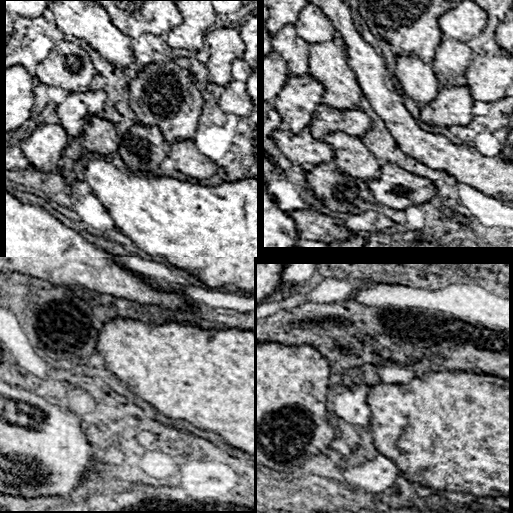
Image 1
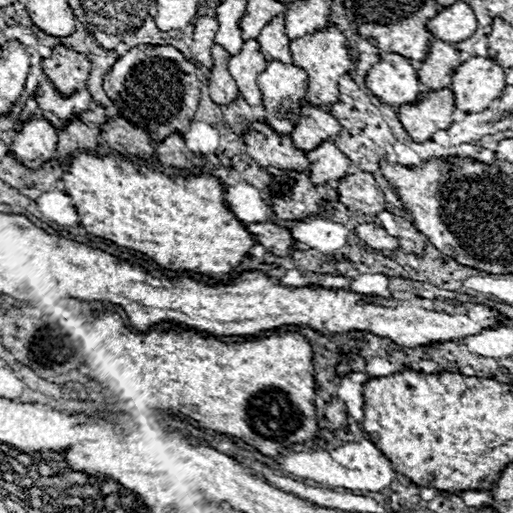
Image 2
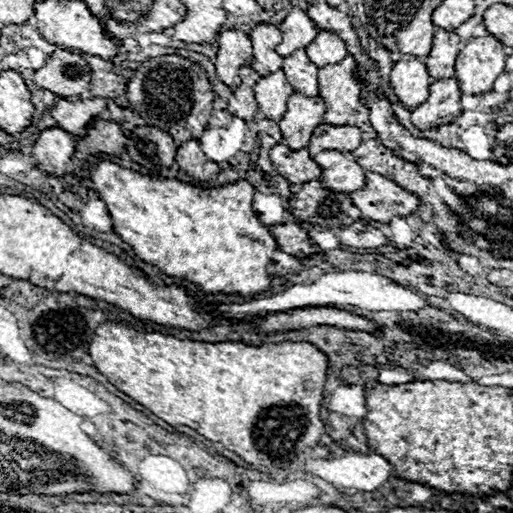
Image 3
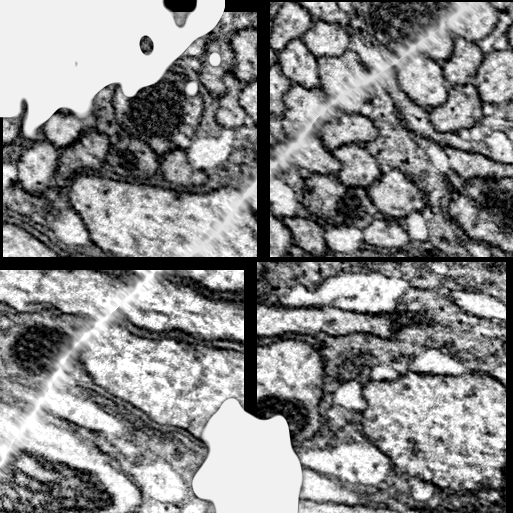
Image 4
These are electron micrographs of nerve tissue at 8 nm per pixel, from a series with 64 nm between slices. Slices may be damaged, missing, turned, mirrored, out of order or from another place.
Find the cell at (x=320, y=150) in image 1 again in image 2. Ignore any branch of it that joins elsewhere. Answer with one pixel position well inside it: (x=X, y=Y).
(x=278, y=151)

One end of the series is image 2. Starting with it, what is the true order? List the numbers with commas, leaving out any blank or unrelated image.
2, 4, 3, 1

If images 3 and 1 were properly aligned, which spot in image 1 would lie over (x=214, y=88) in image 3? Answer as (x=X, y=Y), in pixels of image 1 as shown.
(x=206, y=88)

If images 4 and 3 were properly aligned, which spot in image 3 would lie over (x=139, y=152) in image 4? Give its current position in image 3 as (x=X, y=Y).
(x=153, y=138)

